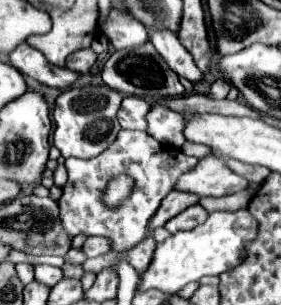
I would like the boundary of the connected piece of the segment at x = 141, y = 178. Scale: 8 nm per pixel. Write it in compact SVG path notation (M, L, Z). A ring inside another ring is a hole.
M121 130L117 134L117 140L99 156L89 160L81 160L81 158L65 160L69 180L63 186L63 196L59 200L61 224L71 238L79 234L103 236L111 240L113 252L125 254L133 246L137 246L137 242L143 242L151 234L149 222L157 212L157 206L161 206L161 200L175 188L177 178L193 170L197 162L199 158L185 156L181 150L175 150L173 146L155 142L155 138L151 138L147 132ZM117 174L129 174L131 178L135 178L135 190L131 198L123 202L121 210L109 210L101 204L101 194L109 178Z

